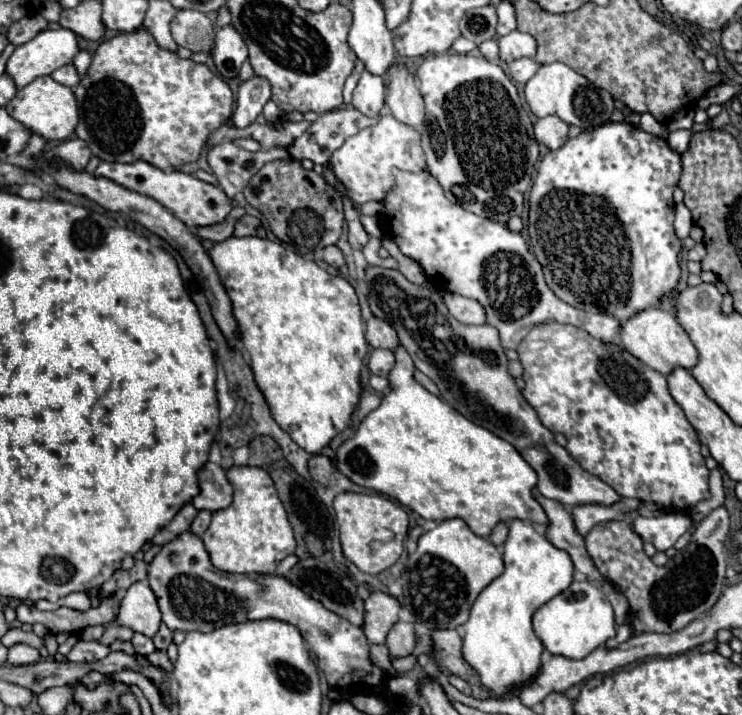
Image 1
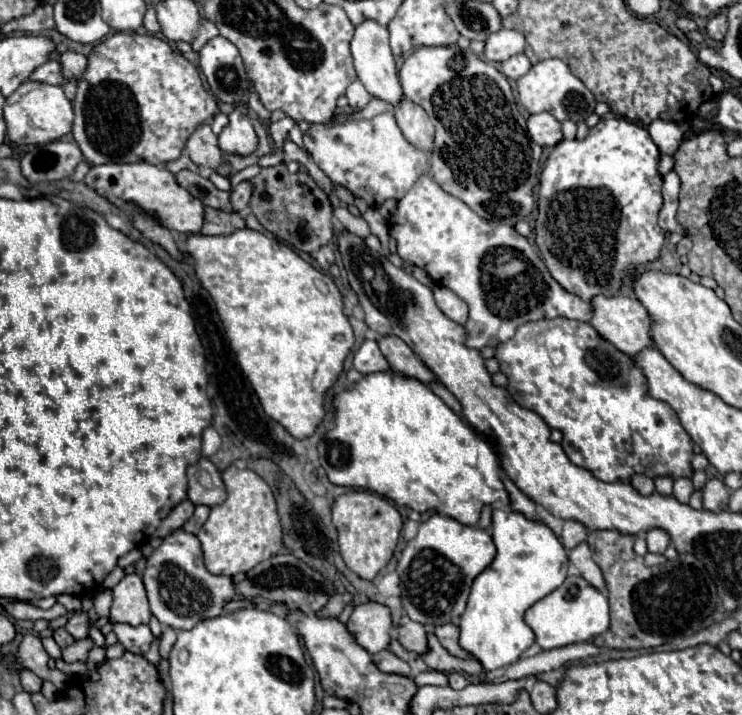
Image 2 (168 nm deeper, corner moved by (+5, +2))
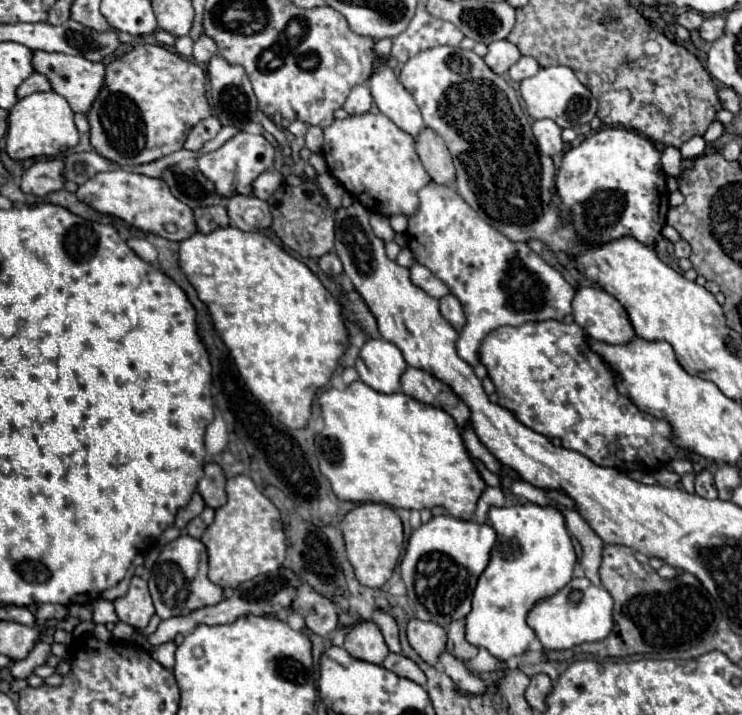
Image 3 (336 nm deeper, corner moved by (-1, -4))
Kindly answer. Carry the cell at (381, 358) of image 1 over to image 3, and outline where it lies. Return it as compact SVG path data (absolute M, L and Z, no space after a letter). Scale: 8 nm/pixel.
M368 338L356 360L360 380L384 394L400 388L400 376L406 366L402 352L382 338Z

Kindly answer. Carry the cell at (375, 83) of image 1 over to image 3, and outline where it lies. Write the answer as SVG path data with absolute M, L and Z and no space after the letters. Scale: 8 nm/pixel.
M358 86L350 92L348 100L344 102L344 110L348 114L366 114L372 108L372 94L368 86Z

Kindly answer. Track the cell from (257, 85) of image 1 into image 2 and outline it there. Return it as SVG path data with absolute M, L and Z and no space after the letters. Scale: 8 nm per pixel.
M240 104L230 114L228 126L218 136L218 148L224 154L236 154L236 156L250 156L258 146L258 136L246 118L246 106Z

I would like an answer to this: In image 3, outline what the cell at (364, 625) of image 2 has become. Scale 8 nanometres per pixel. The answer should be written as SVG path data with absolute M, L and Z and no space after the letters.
M358 622L352 632L346 636L344 648L358 660L372 662L372 664L382 664L384 658L390 654L384 636L380 628L374 622Z

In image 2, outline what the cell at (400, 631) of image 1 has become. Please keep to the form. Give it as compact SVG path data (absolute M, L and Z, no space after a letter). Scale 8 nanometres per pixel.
M402 616L400 626L398 626L398 642L410 650L416 652L418 656L424 656L428 648L428 638L426 638L426 628L420 622L412 622L408 616Z

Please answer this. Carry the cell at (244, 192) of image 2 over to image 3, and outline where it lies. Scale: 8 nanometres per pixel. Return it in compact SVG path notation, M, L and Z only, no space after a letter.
M264 172L252 182L252 194L260 200L268 200L280 186L284 184L284 176L280 172Z

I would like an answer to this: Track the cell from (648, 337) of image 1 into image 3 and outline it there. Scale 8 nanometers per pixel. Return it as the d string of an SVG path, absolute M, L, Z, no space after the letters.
M580 288L572 302L572 316L596 342L628 344L636 338L624 306L600 288Z

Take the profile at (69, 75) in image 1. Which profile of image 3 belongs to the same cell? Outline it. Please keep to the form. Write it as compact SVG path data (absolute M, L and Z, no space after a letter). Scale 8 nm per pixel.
M34 72L30 78L26 78L22 82L22 86L18 88L18 98L24 98L28 94L34 94L34 92L50 92L52 86L48 82L48 78L40 72Z

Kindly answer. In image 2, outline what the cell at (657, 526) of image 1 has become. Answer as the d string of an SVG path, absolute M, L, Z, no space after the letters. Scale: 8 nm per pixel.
M652 530L648 536L646 536L646 542L648 542L648 550L652 554L664 554L664 550L668 548L668 534L662 532L662 530Z

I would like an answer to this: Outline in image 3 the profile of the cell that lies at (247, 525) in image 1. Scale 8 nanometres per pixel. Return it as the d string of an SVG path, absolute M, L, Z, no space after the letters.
M234 476L226 482L228 502L216 510L216 518L202 534L208 548L208 578L222 588L236 588L258 574L274 572L286 558L286 536L278 508L266 498L248 476Z

